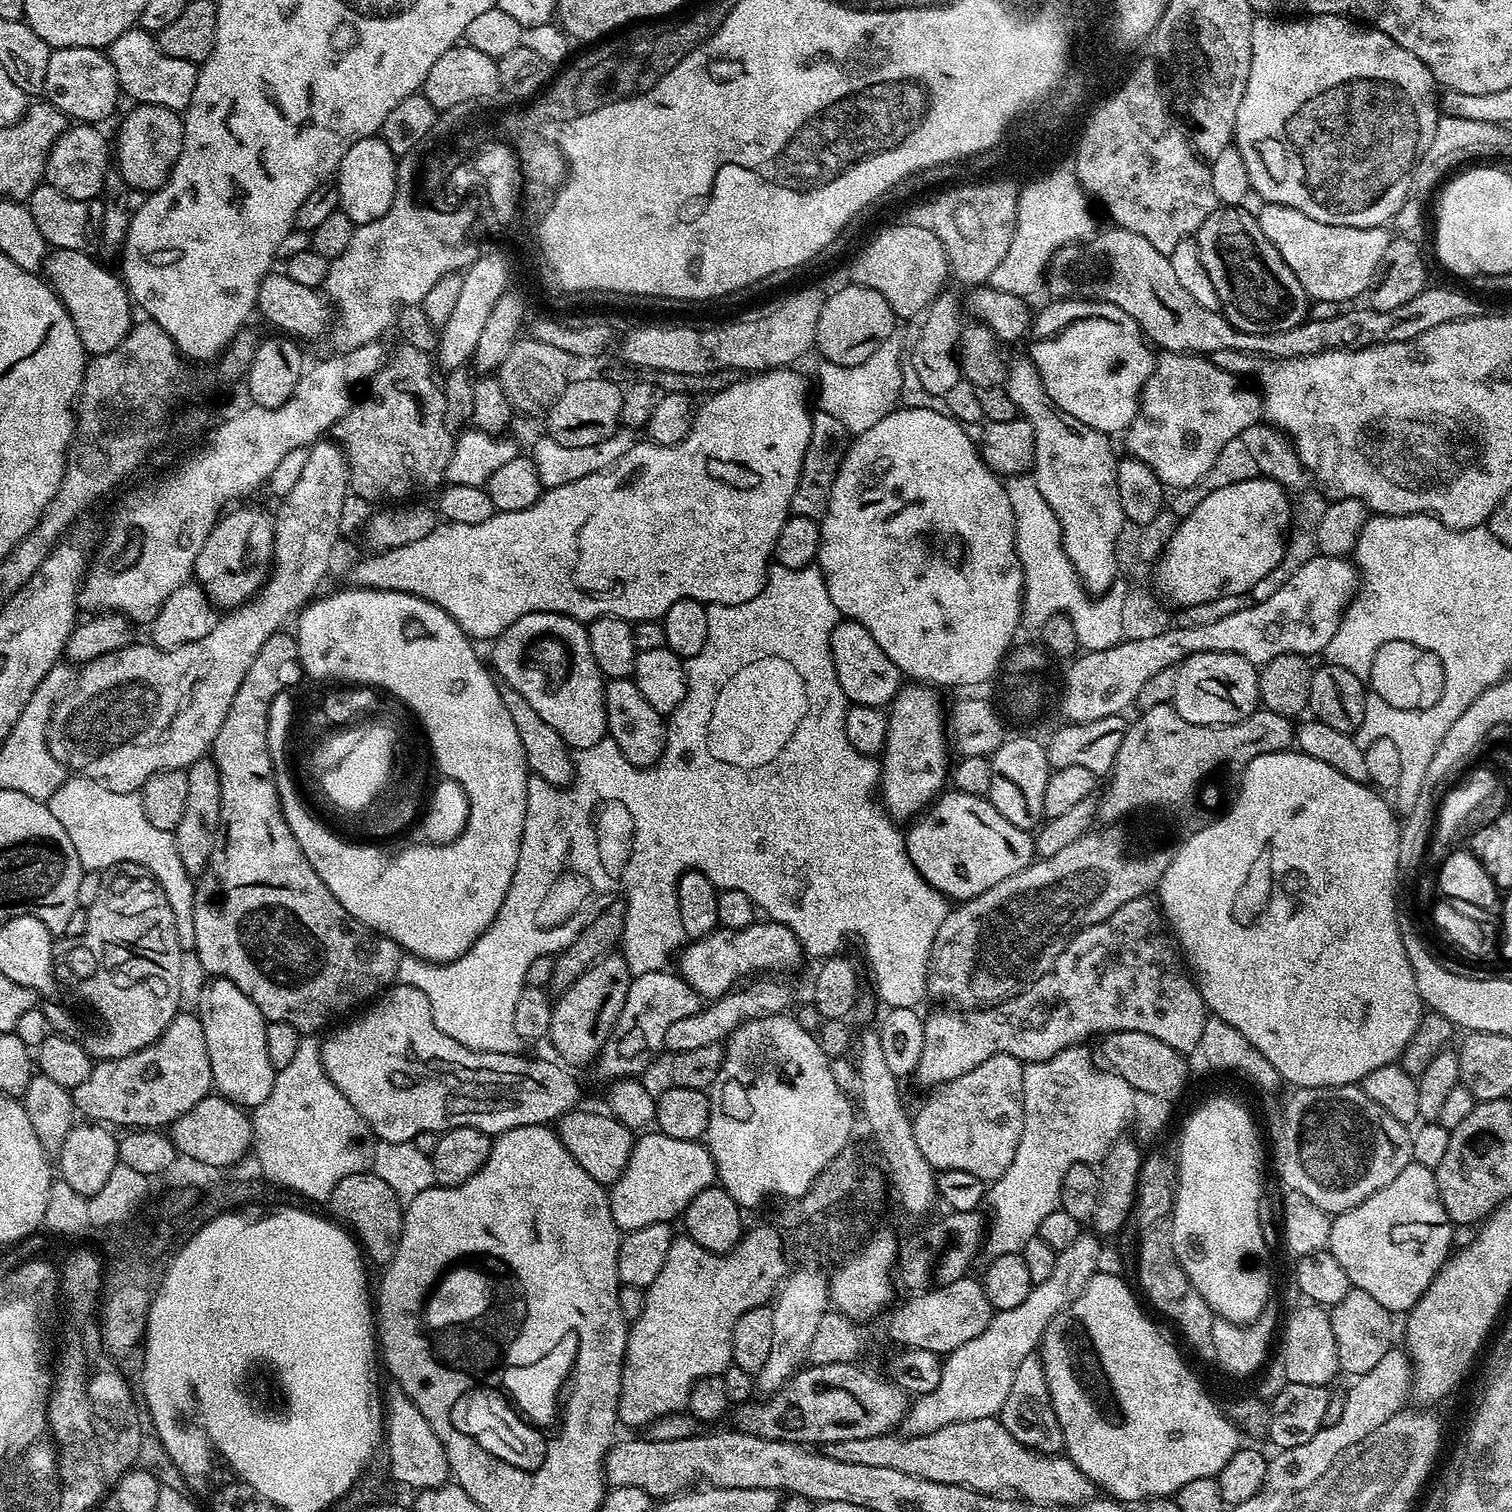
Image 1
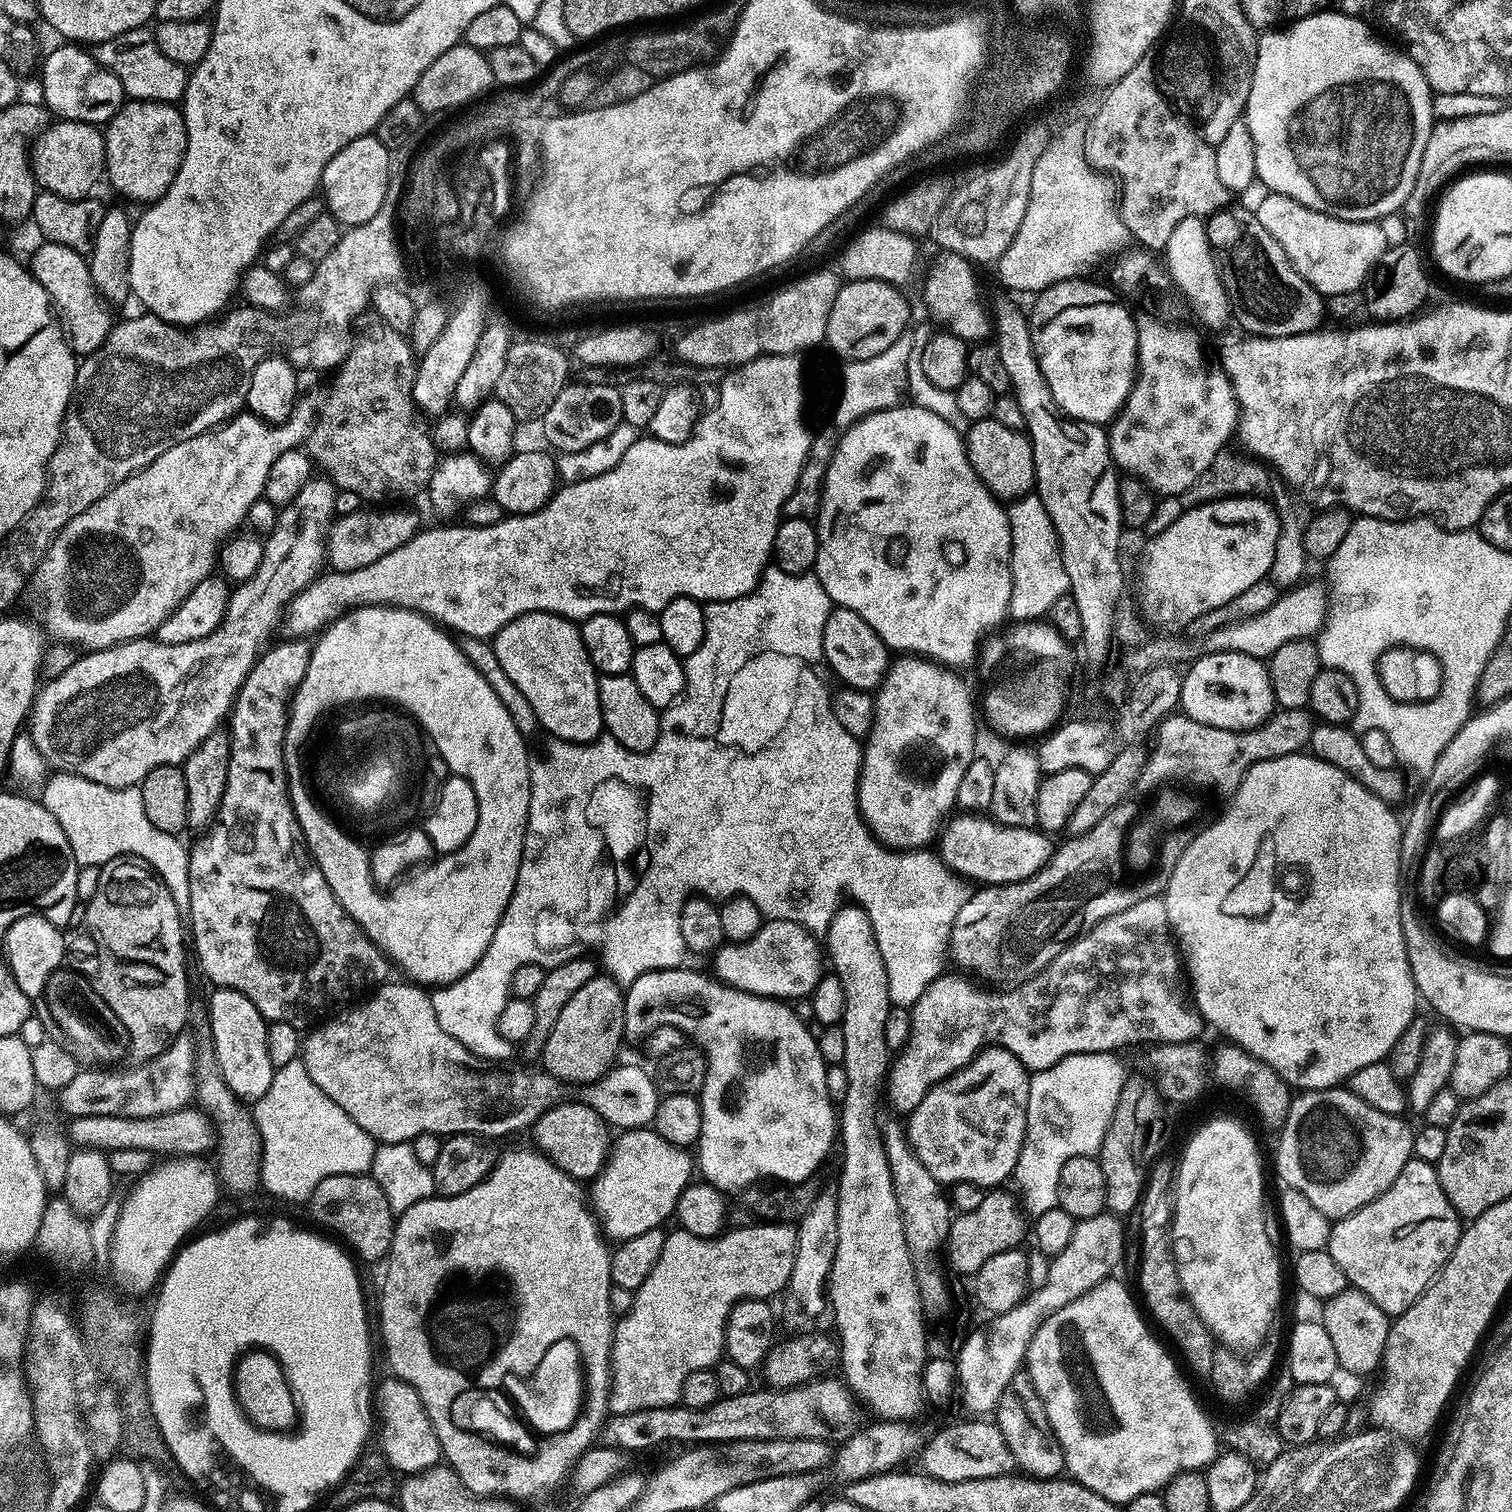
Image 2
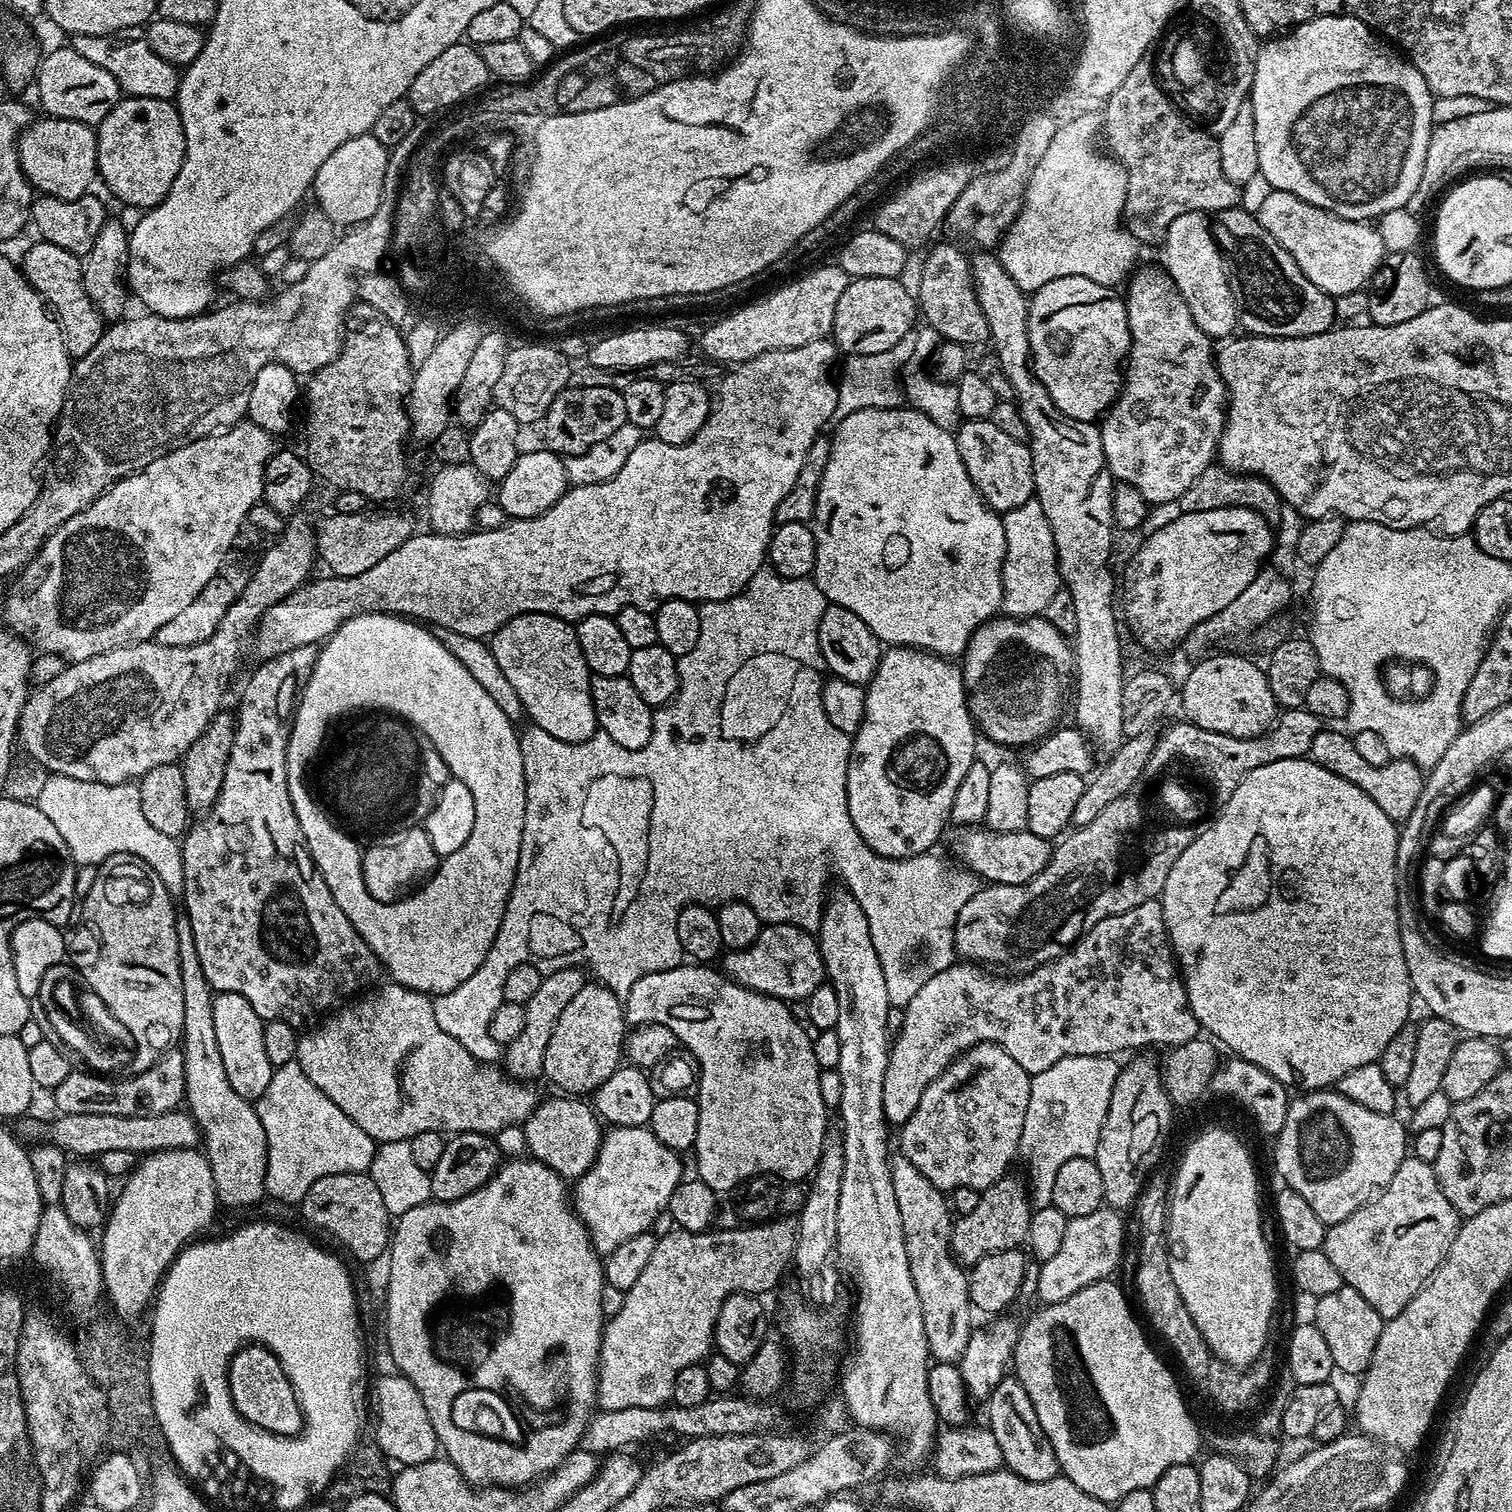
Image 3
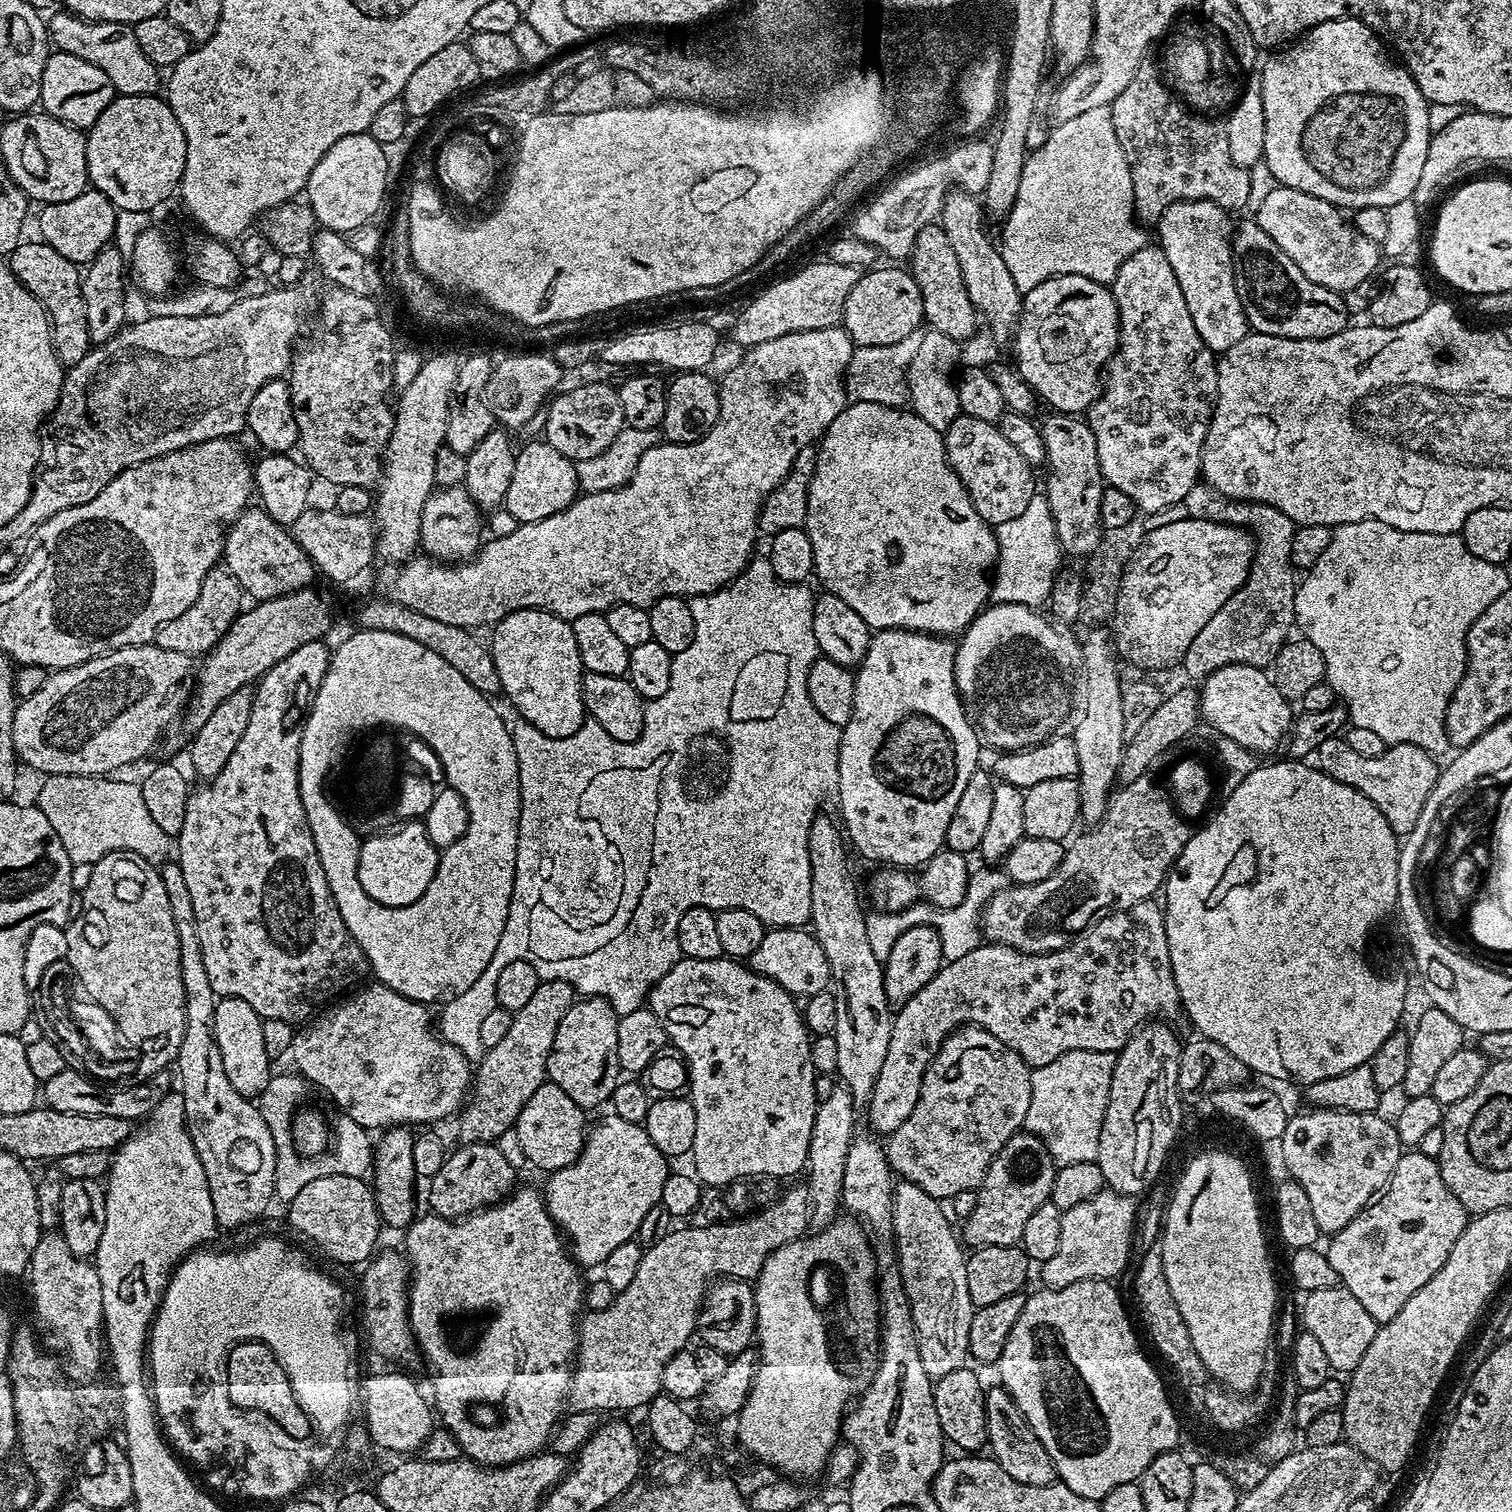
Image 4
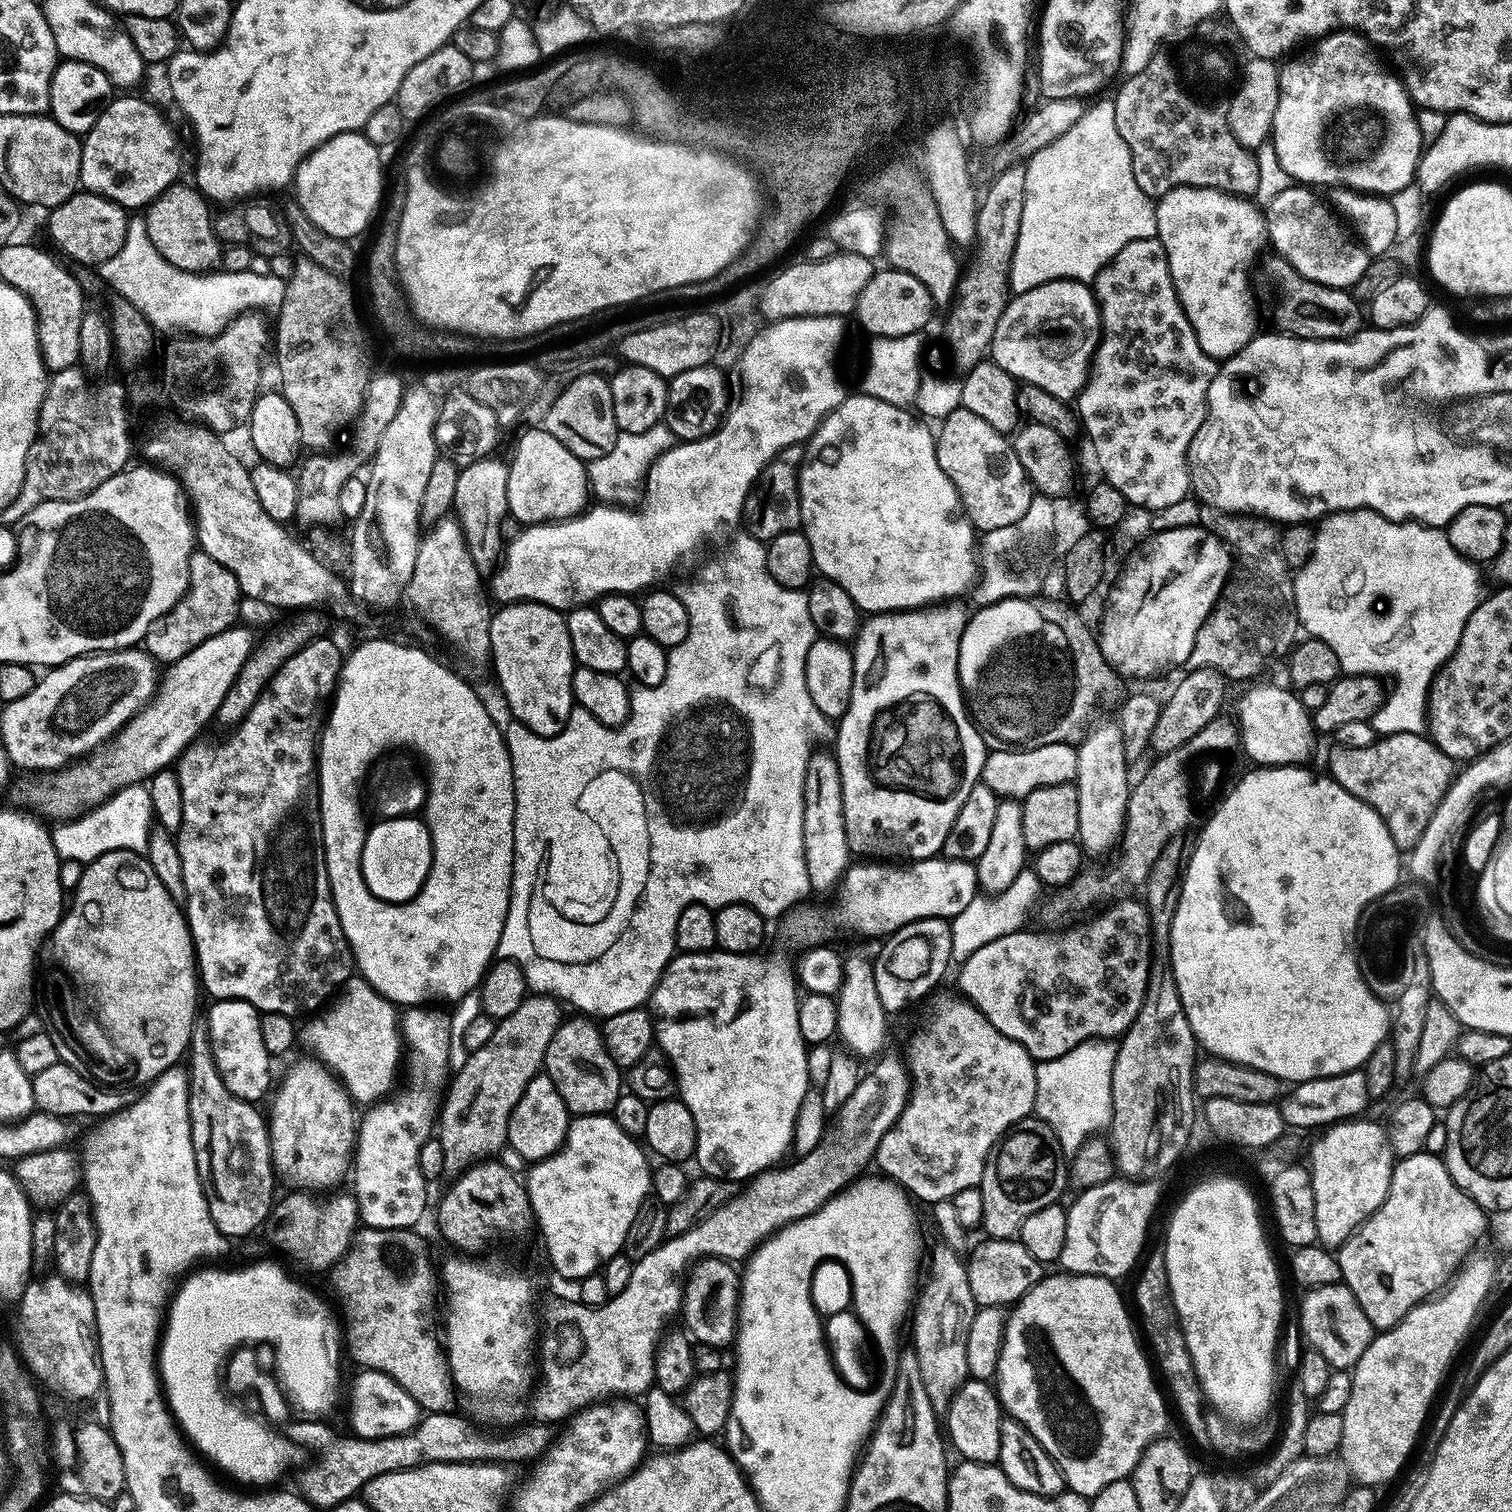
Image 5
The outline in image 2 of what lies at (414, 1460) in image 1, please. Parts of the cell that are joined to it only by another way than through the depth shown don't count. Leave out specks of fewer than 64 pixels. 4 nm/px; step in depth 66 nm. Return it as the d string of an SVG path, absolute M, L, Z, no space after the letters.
M387 1379L381 1384L379 1381L375 1389L374 1408L378 1413L379 1447L388 1459L388 1465L400 1474L417 1474L437 1467L442 1460L438 1434L434 1434L434 1426L422 1406L422 1398L418 1398L418 1390L401 1380Z

